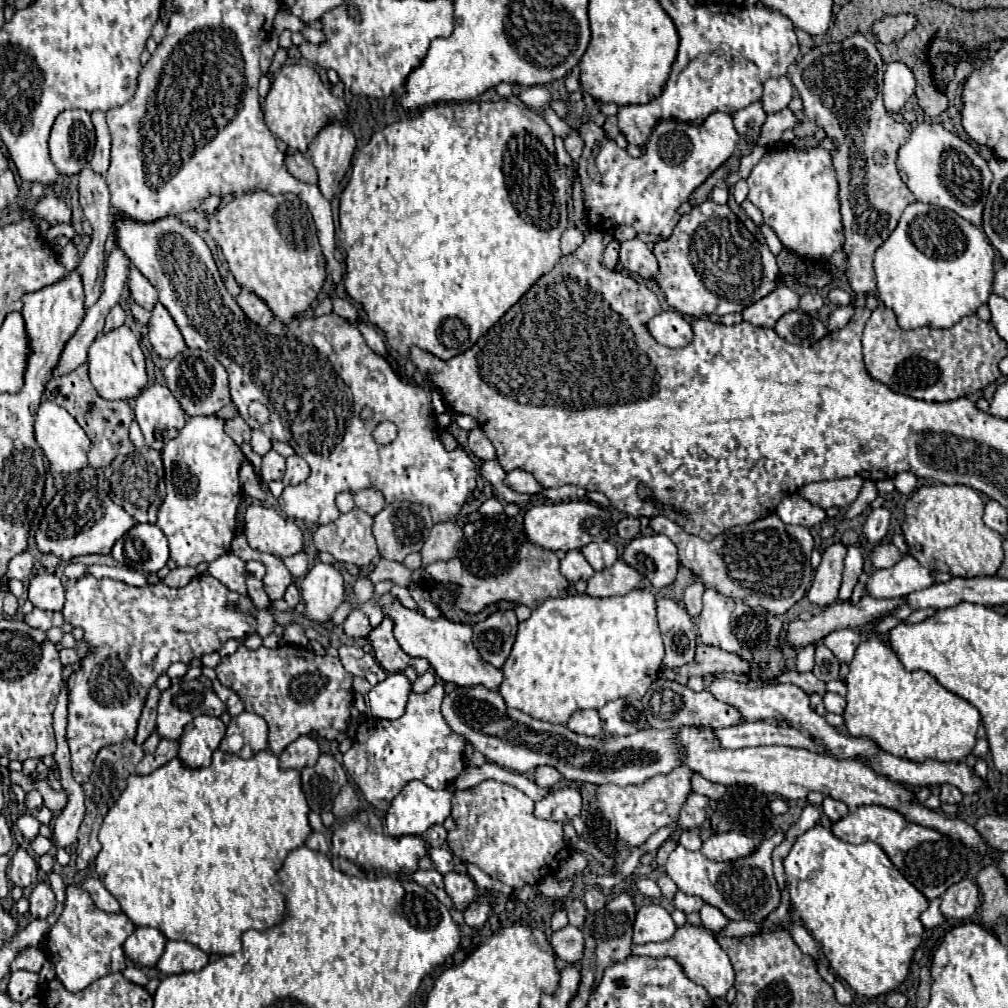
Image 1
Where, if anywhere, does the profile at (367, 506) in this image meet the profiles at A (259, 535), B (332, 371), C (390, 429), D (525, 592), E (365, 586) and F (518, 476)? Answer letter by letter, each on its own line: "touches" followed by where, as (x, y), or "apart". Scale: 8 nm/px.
A: apart
B: touches (373, 489)
C: apart
D: apart
E: apart
F: apart

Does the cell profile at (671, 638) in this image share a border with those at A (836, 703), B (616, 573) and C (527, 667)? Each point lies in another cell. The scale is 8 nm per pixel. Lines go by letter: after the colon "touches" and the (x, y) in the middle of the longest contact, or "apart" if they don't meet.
A: apart
B: apart
C: touches (660, 632)

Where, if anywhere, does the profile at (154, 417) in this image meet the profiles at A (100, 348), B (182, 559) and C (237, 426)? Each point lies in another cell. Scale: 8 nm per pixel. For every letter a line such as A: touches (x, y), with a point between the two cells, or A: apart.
A: touches (142, 390)
B: touches (175, 435)
C: apart

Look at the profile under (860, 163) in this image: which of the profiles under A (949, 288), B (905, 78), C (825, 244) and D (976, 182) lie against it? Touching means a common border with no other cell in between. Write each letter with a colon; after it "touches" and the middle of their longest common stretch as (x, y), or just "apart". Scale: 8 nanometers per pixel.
A: touches (884, 241)
B: touches (882, 96)
C: touches (838, 198)
D: touches (898, 170)

